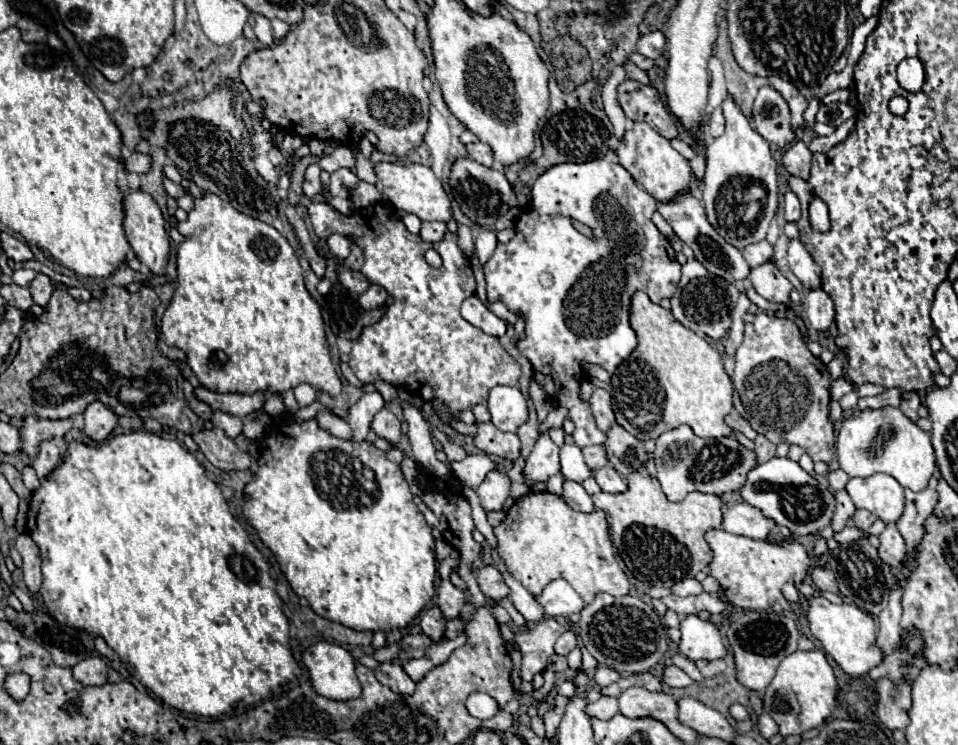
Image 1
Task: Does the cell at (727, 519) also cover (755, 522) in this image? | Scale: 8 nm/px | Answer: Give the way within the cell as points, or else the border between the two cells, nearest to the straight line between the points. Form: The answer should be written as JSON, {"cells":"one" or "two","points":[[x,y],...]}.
{"cells":"one","points":[[741,520]]}

